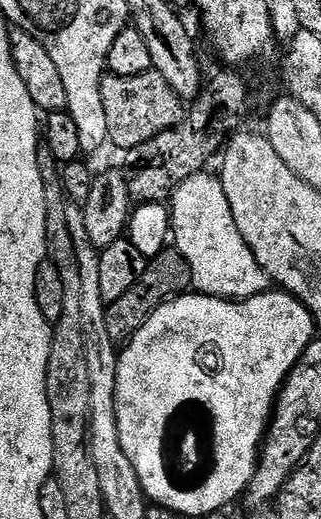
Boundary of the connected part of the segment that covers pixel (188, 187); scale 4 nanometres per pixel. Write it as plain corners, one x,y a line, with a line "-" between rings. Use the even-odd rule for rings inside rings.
207,174
189,177
170,196
169,231
173,236
173,247
175,243
174,250
182,253
190,286
198,294
232,301
251,299
257,293
257,287
251,284
257,276
256,268
243,240
233,237
233,224
227,204
223,202
219,179
214,174

